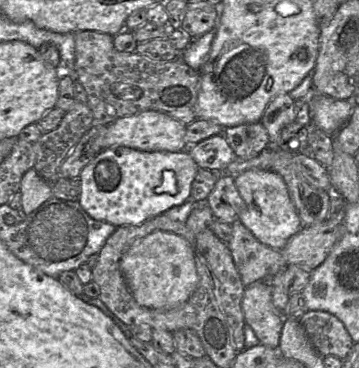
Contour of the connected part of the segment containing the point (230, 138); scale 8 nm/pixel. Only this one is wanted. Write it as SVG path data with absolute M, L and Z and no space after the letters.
M261 121L225 128L224 137L236 157L242 160L252 159L270 146L268 132Z

